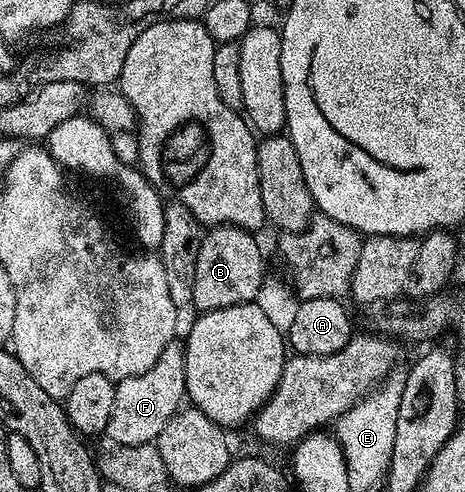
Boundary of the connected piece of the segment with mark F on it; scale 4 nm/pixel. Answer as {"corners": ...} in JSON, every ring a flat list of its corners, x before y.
{"corners":[[173,340,157,356,157,364,149,368,149,372,141,372,132,378,117,383,113,400,113,416,109,416,106,437,112,438,115,446,136,446,146,442,154,443,158,439,161,428,169,424,169,420,184,405,187,398,187,381,185,380,184,347]]}

